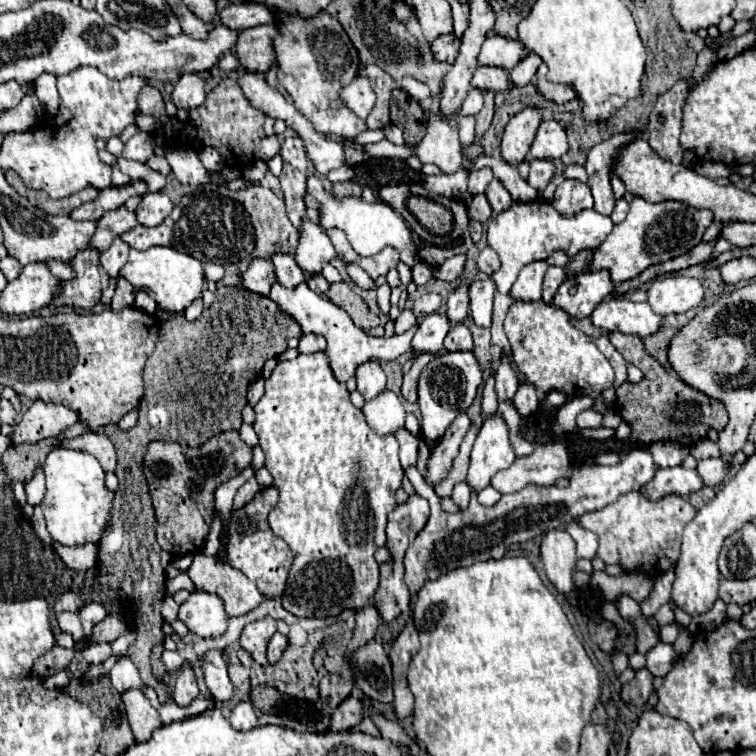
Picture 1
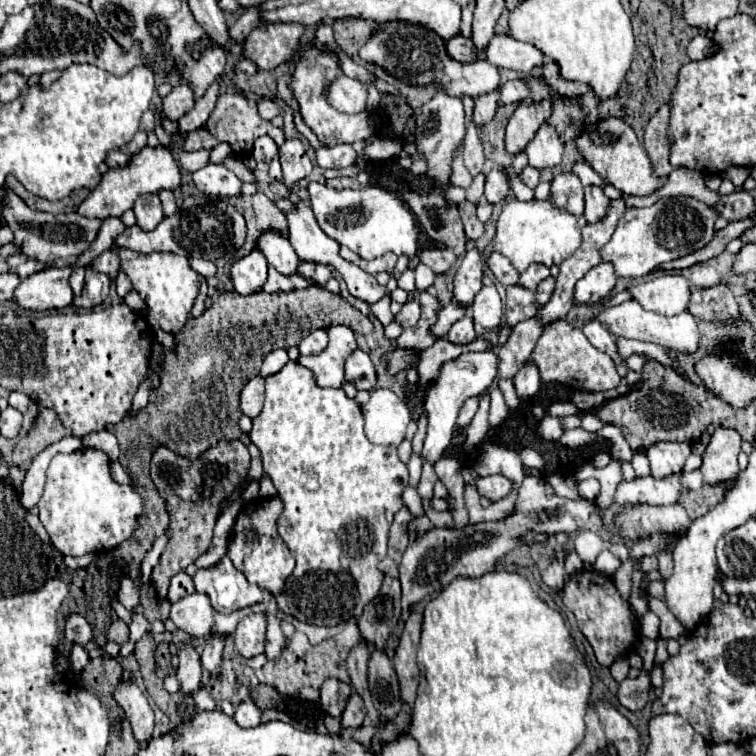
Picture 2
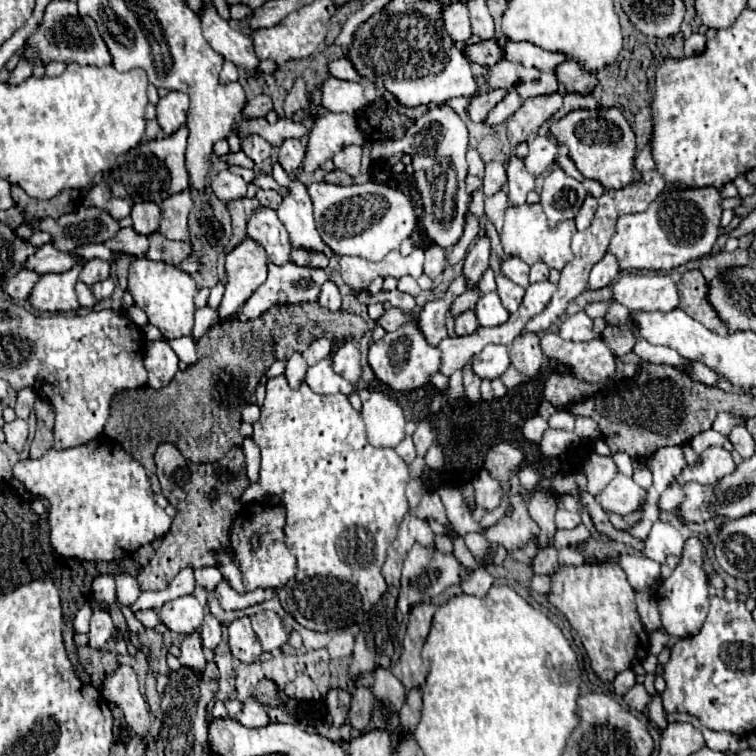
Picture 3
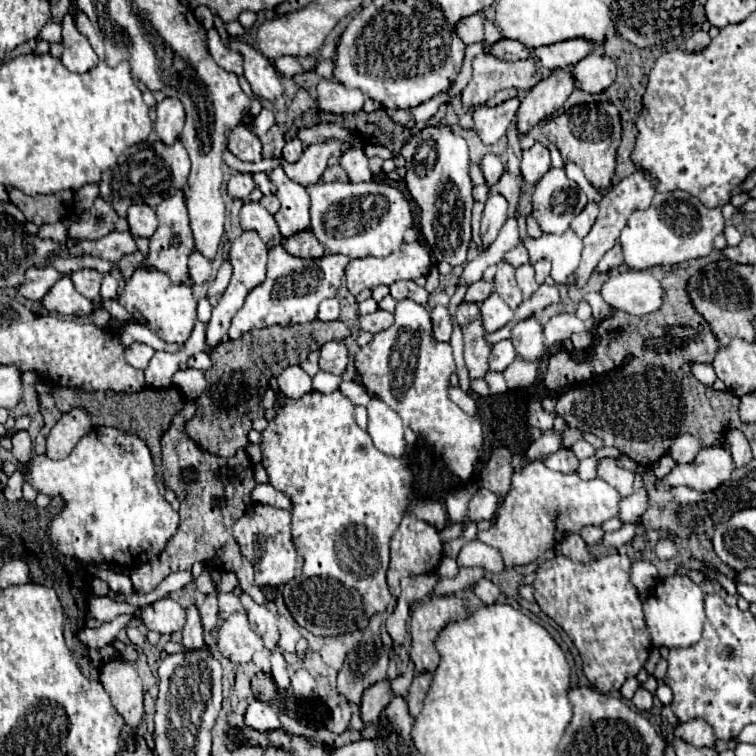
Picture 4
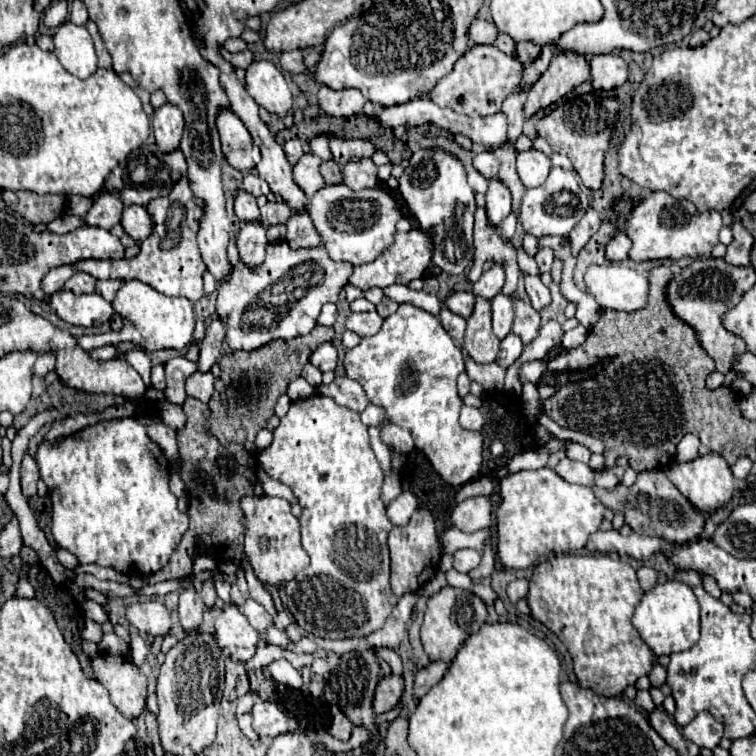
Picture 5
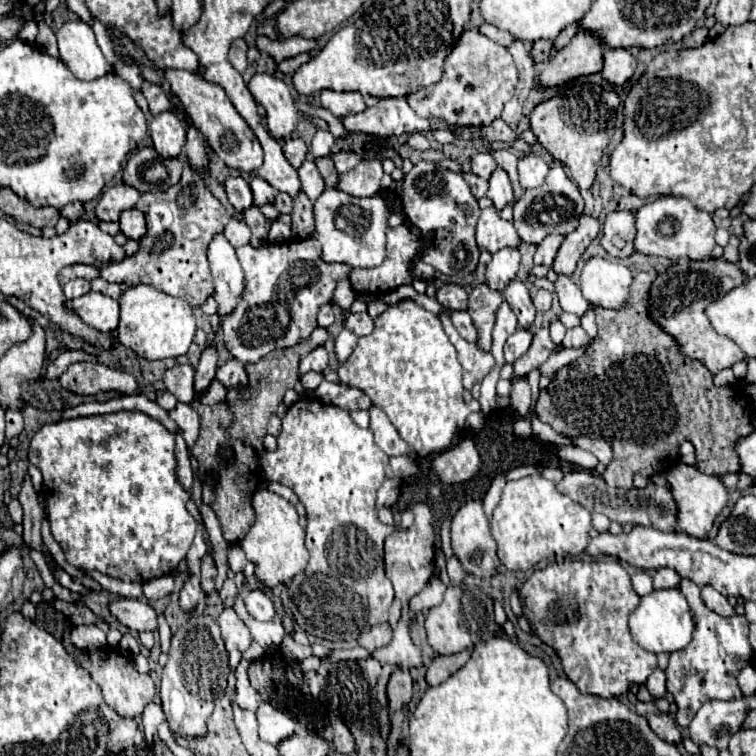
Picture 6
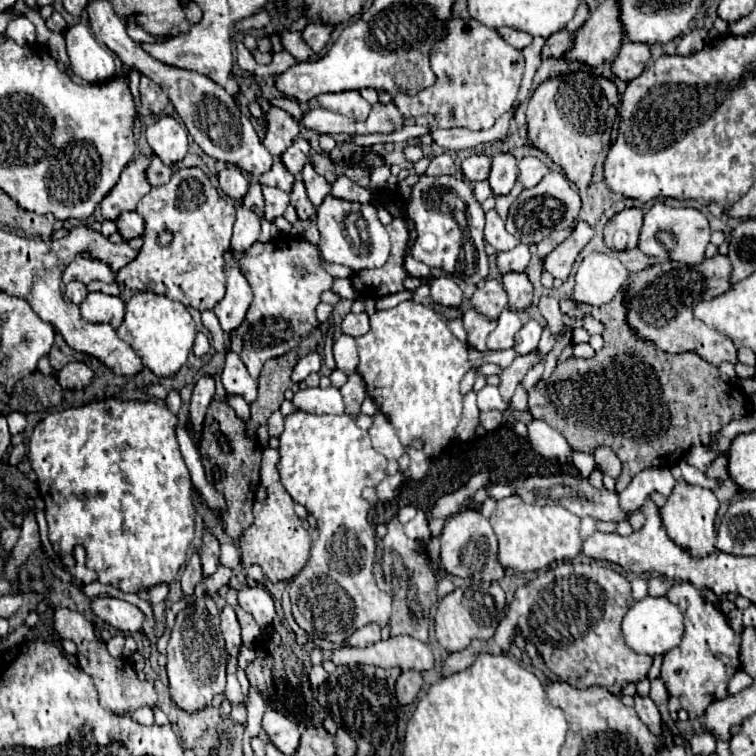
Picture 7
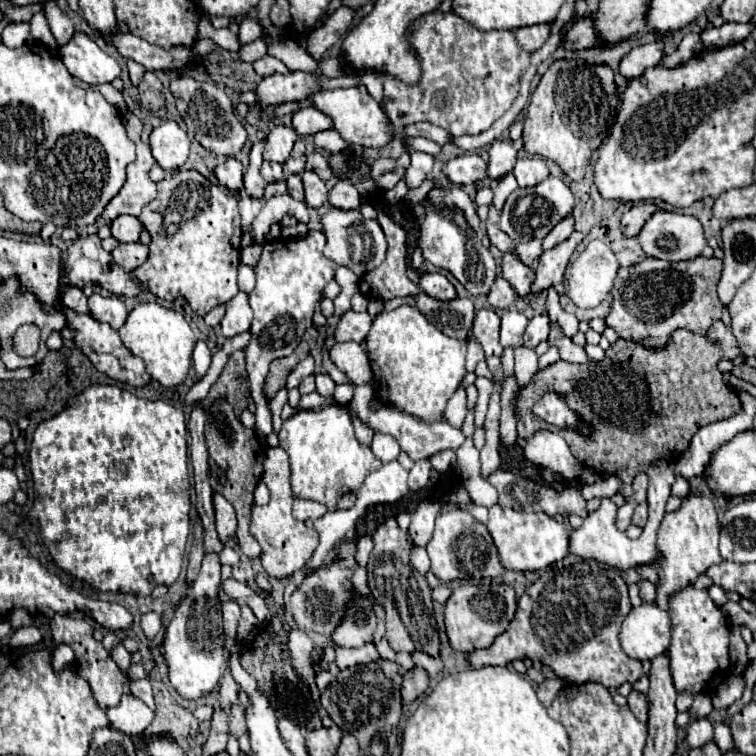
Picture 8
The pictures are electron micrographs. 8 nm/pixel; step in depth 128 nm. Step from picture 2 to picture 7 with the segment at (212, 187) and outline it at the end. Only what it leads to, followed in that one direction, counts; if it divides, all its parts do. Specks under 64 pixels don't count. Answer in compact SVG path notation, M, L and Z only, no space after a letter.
M264 188L264 220L274 222L278 216L282 216L290 204L290 198L286 192L278 190L278 188Z

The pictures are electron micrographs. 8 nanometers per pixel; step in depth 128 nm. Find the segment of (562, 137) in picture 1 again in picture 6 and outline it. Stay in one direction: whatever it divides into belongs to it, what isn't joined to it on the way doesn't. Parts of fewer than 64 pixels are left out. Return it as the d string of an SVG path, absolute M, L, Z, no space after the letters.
M528 154L518 160L518 172L520 172L520 184L522 188L538 188L546 174L548 174L548 164L534 154Z

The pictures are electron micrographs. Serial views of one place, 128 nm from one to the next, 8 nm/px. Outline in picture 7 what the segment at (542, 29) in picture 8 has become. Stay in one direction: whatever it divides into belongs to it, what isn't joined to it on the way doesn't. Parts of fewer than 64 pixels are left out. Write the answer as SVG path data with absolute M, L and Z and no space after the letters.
M500 28L498 32L508 44L512 44L518 50L522 50L522 48L532 44L532 36L528 32L522 32L522 30L516 30L516 28Z

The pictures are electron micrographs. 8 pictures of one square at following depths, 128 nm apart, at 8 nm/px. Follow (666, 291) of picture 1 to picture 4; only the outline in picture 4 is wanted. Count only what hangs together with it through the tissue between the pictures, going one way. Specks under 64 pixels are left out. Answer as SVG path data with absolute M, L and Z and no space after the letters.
M648 270L612 272L600 294L606 304L632 316L644 316L662 306L662 286Z

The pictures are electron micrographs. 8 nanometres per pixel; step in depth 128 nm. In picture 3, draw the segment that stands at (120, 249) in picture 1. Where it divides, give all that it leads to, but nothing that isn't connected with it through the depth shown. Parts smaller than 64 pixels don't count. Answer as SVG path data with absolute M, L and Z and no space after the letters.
M96 258L96 260L88 260L88 262L84 264L78 280L84 282L86 286L92 286L92 284L96 284L96 282L106 280L108 276L110 276L110 262Z

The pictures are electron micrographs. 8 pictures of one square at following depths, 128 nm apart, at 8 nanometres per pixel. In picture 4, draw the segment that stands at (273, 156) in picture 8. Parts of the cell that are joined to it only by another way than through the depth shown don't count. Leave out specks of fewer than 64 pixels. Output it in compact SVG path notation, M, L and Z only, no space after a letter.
M238 38L228 42L228 46L242 52L242 56L244 56L244 76L250 82L250 86L252 86L252 90L258 98L276 100L284 94L280 74L276 72L274 64L266 56L262 56L252 46L240 42Z

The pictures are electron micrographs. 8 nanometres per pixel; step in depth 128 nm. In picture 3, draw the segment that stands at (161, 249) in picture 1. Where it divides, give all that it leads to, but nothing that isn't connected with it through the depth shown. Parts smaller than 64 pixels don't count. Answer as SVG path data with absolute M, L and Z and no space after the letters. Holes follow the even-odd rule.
M88 244L85 246L79 246L74 251L75 256L81 256L86 260L93 258L99 258L106 261L117 260L117 253L112 252L104 244ZM136 258L130 264L128 292L132 294L134 302L142 306L142 310L148 314L148 322L154 324L166 340L190 336L194 326L194 312L196 312L194 298L198 294L196 282L190 278L190 274L182 272L174 264L154 262L148 258Z

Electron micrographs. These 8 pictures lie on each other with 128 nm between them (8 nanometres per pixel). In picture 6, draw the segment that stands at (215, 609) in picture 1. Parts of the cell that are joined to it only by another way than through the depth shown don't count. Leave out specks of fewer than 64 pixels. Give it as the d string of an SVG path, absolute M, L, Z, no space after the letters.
M118 598L108 604L108 610L122 626L126 626L132 632L144 632L144 630L156 630L156 612L150 604L144 604L134 598Z

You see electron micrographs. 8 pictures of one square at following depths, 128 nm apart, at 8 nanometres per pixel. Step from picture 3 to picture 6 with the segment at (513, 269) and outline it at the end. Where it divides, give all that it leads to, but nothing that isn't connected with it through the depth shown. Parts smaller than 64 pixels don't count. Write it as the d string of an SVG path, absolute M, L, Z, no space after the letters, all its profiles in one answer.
M538 290L538 294L534 296L536 310L550 310L550 304L552 304L552 294L546 290Z

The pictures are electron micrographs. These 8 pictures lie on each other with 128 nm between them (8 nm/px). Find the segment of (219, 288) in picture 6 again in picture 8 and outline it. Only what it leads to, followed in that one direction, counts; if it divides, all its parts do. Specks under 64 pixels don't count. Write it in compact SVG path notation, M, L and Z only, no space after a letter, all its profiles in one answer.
M238 292L238 296L234 296L234 300L228 302L226 316L220 322L222 334L228 338L234 338L234 336L246 332L250 328L250 324L252 324L252 310L248 306L248 294Z

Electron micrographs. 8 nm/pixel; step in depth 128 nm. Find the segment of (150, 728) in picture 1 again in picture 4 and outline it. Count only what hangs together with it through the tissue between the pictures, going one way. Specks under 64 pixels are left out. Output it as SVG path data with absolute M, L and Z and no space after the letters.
M120 658L108 660L102 664L100 682L104 690L110 694L116 710L124 716L126 724L136 728L144 716L144 704L142 704L144 688L136 668Z

